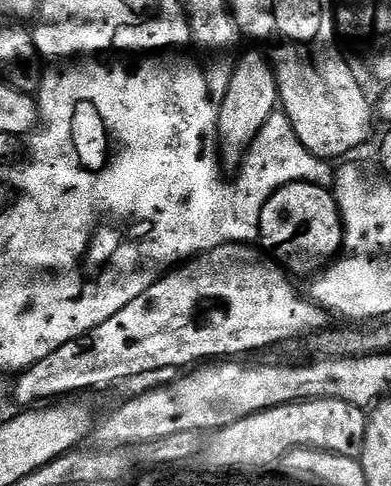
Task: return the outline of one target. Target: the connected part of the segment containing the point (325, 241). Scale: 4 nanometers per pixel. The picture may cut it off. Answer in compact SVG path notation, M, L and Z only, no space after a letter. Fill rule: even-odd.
M294 181L278 189L261 211L258 244L292 274L322 270L343 248L340 202L330 188L310 181Z

